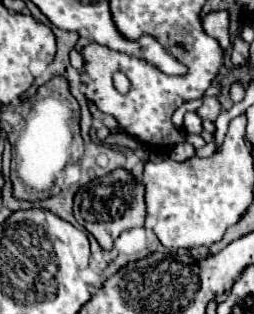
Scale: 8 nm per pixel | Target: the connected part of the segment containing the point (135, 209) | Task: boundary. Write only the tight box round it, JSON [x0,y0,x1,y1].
[74,169,146,251]

